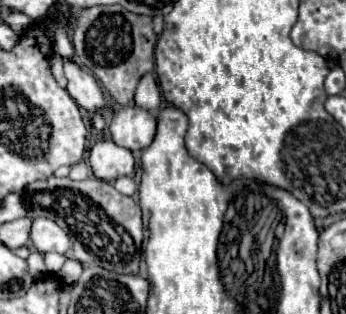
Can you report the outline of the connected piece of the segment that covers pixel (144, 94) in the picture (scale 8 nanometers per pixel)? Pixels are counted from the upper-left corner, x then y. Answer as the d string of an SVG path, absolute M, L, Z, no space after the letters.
M146 73L140 83L138 83L138 89L136 89L136 105L148 109L148 111L156 111L158 105L160 105L160 91L158 91L158 85L156 85L156 79L152 73Z

